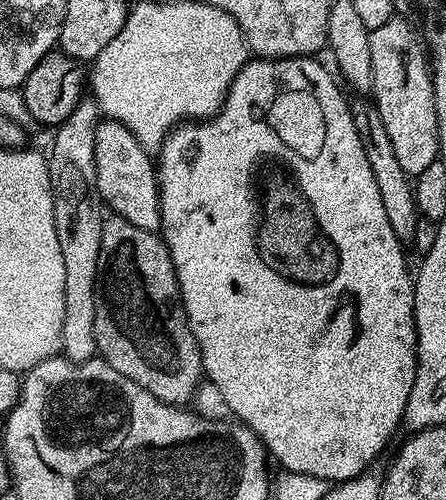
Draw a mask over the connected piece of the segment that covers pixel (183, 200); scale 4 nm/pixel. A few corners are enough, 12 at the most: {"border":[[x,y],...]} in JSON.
{"border":[[255,57],[157,151],[232,416],[364,474],[415,285],[348,96]]}

